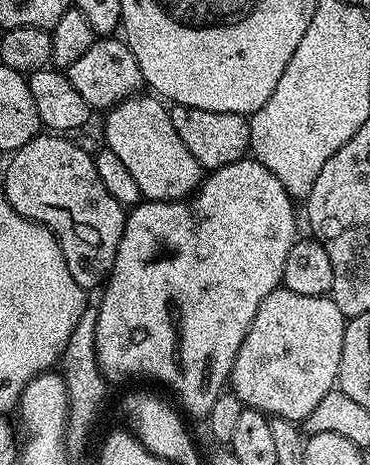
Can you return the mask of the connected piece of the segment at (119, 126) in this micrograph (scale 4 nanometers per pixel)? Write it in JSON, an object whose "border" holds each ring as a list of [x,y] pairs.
{"border":[[[152,94],[126,97],[122,103],[117,103],[108,108],[105,119],[105,143],[104,146],[111,153],[119,153],[119,157],[131,169],[131,177],[139,181],[139,189],[146,200],[155,199],[185,199],[196,192],[201,186],[203,169],[195,157],[191,157],[187,145],[183,145],[179,133],[175,133],[175,125],[171,125],[169,107],[160,98]]]}

